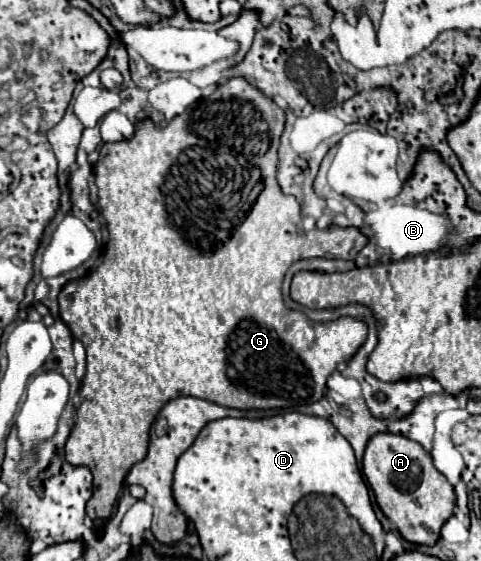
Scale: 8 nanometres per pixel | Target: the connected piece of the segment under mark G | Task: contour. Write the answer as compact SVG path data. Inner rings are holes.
M233 77L227 83L221 83L209 99L201 99L187 107L183 115L177 115L165 127L159 127L149 117L141 119L135 125L135 135L117 143L103 143L99 149L99 161L95 165L95 183L99 189L97 207L107 221L109 239L105 245L103 263L85 277L69 281L59 293L59 311L61 319L71 329L73 337L79 339L87 349L87 371L81 381L81 397L85 397L77 409L77 421L71 429L71 435L65 445L65 459L71 465L85 465L93 473L95 491L89 499L89 517L107 517L117 501L123 479L129 469L143 461L149 447L149 429L155 421L155 415L161 407L179 395L191 395L207 399L225 407L235 409L295 409L297 405L315 403L325 393L327 377L347 361L367 339L367 323L355 317L339 317L329 323L311 321L301 311L292 310L285 305L281 295L281 281L293 261L301 259L301 247L305 245L307 231L303 229L301 207L293 195L283 195L277 181L277 149L279 139L285 129L283 109L263 91L251 87L247 79Z

